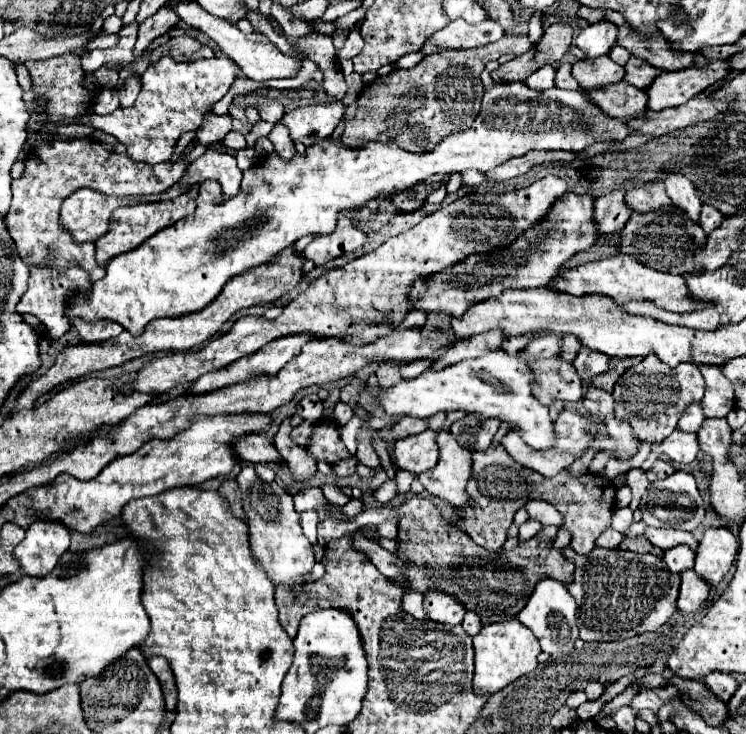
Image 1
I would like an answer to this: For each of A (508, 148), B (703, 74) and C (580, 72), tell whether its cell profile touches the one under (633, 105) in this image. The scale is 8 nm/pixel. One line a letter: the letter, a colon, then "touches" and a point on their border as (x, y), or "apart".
A: touches (599, 109)
B: touches (647, 98)
C: touches (603, 86)

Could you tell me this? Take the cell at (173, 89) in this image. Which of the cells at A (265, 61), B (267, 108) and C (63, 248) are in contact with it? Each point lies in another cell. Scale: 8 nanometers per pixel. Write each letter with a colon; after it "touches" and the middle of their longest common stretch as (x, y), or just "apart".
A: touches (232, 61)
B: apart
C: touches (145, 163)

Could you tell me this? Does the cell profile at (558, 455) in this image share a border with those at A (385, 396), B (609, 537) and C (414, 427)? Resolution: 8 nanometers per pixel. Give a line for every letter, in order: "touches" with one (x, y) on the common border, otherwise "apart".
A: touches (531, 445)
B: apart
C: apart

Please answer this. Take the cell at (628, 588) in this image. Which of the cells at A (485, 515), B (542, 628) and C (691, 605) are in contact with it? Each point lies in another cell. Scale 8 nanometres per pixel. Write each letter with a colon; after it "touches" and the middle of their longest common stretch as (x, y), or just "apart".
A: touches (581, 553)
B: touches (577, 608)
C: touches (678, 593)

